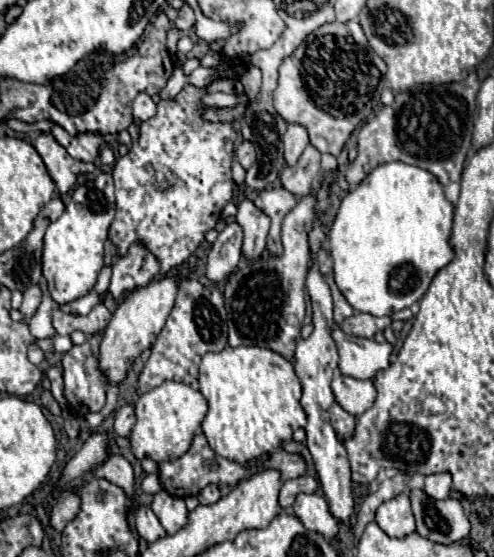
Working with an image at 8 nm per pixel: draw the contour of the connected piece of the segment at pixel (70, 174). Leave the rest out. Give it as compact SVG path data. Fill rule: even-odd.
M40 134L34 140L34 148L42 156L52 180L56 182L56 188L60 194L66 194L76 184L76 176L83 173L94 173L97 168L93 162L78 162L68 156L66 148L56 142L52 134Z

